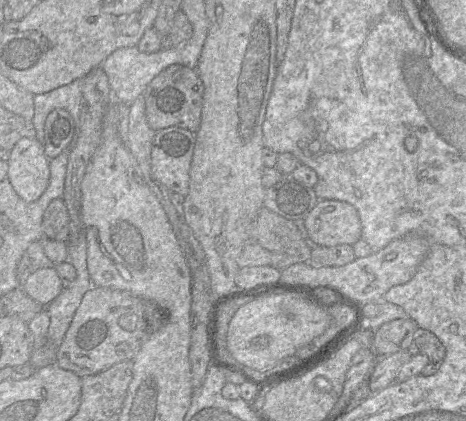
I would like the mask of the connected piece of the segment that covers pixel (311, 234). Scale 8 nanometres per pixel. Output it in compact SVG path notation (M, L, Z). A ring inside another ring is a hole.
M319 200L302 221L312 245L353 245L361 239L362 226L355 207L340 200Z

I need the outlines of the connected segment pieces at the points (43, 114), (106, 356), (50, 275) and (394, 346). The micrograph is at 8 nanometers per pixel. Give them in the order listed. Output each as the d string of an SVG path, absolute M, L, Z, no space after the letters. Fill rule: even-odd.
M77 79L52 91L34 95L32 123L36 130L36 138L41 143L44 142L45 119L50 112L58 108L65 109L71 114L76 126L76 133L78 132L83 106L82 87L83 79Z
M92 287L84 294L58 347L56 365L84 377L104 371L121 361L132 361L147 333L158 327L158 324L148 324L145 313L158 313L158 308L154 303L125 291Z
M43 268L31 274L21 288L30 298L46 307L59 296L63 285L55 268Z
M411 318L395 319L381 325L373 335L373 348L386 357L403 350L414 350L414 335L419 327Z

